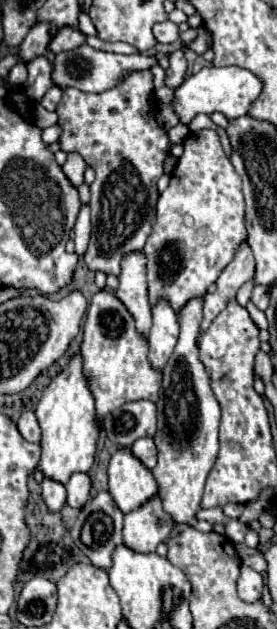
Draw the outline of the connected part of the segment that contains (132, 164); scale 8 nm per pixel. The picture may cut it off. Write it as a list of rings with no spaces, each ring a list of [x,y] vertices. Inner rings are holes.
[[[150,70],[132,72],[126,80],[102,94],[84,94],[76,88],[66,88],[62,92],[62,100],[56,108],[58,126],[62,134],[58,138],[60,150],[70,154],[76,152],[84,158],[84,162],[94,168],[96,180],[90,186],[90,212],[92,212],[92,236],[88,252],[84,254],[84,262],[92,272],[104,274],[120,274],[120,262],[130,252],[140,252],[146,244],[146,238],[152,232],[156,222],[156,200],[158,188],[156,182],[164,174],[164,158],[170,154],[168,134],[156,122],[156,104],[152,98],[154,82]]]

